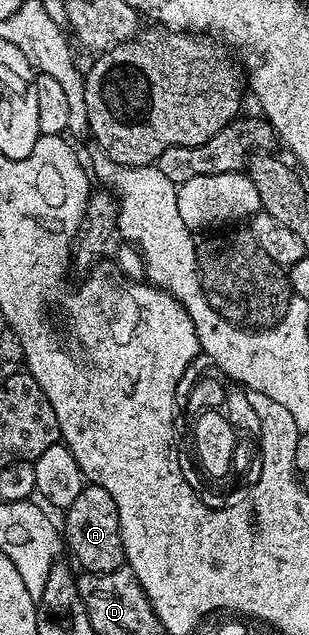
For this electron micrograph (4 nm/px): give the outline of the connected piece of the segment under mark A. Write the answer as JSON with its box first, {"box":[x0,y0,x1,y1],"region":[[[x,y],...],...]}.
{"box":[63,483,126,572],"region":[[[86,483],[85,489],[79,494],[79,498],[75,498],[75,502],[71,502],[69,508],[64,509],[63,516],[65,516],[65,528],[63,524],[63,540],[69,543],[69,548],[73,551],[73,556],[82,564],[82,569],[85,572],[114,572],[116,568],[122,567],[126,563],[125,551],[123,550],[123,538],[121,537],[121,527],[119,526],[119,510],[115,510],[115,498],[111,498],[111,494],[107,494],[107,490],[103,490],[103,486],[98,484]]]}

